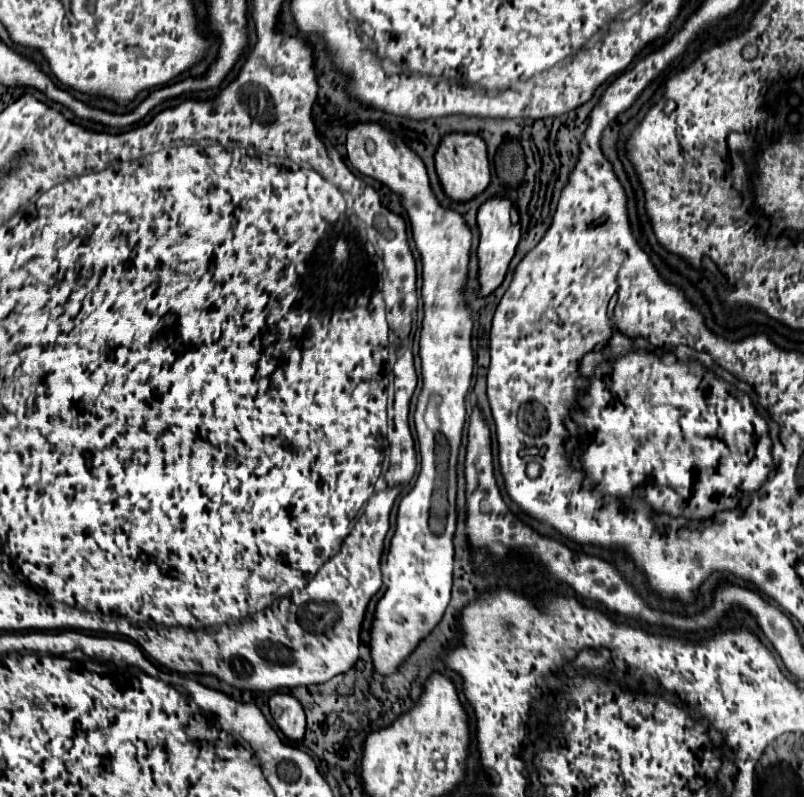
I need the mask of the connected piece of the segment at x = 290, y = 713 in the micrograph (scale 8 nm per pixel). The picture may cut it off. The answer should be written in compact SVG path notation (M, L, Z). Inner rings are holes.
M272 694L270 712L280 732L290 740L302 740L306 732L306 718L300 702L290 694Z

